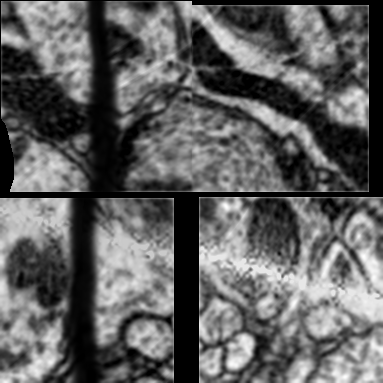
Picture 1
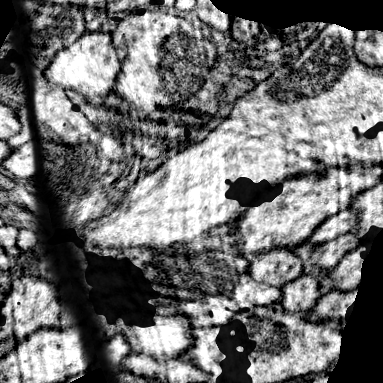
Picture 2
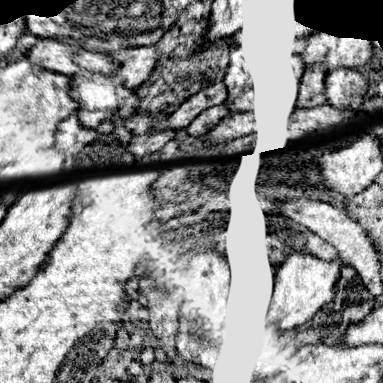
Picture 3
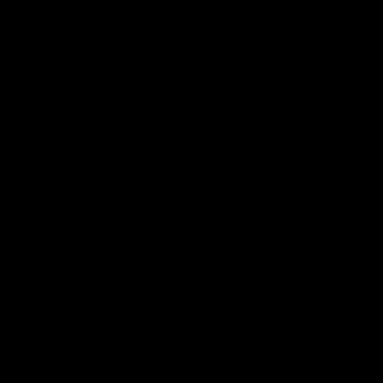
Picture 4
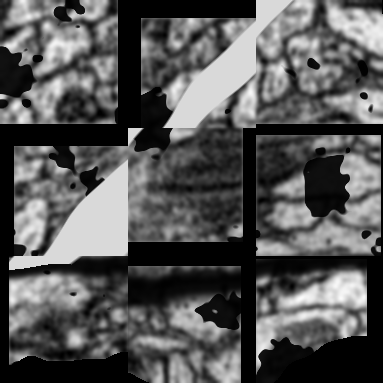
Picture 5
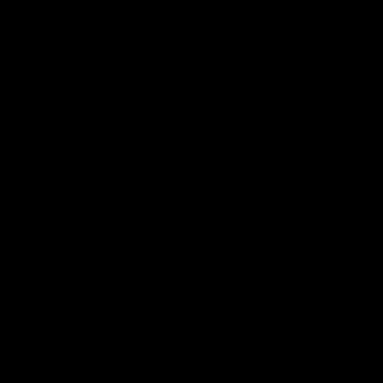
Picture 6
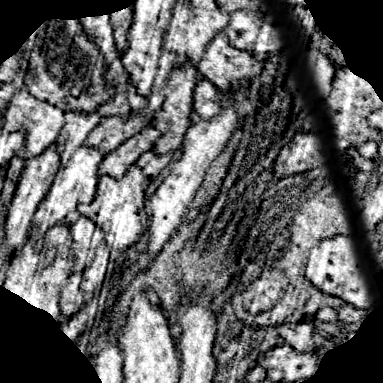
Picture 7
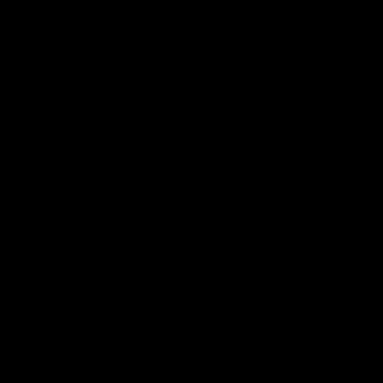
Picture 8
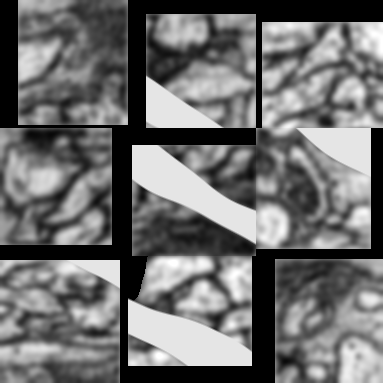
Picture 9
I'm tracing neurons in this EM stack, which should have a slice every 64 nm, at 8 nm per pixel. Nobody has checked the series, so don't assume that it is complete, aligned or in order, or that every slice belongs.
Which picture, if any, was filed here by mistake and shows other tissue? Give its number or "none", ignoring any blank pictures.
1

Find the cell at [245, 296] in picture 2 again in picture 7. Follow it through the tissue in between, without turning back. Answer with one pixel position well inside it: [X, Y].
[88, 236]

